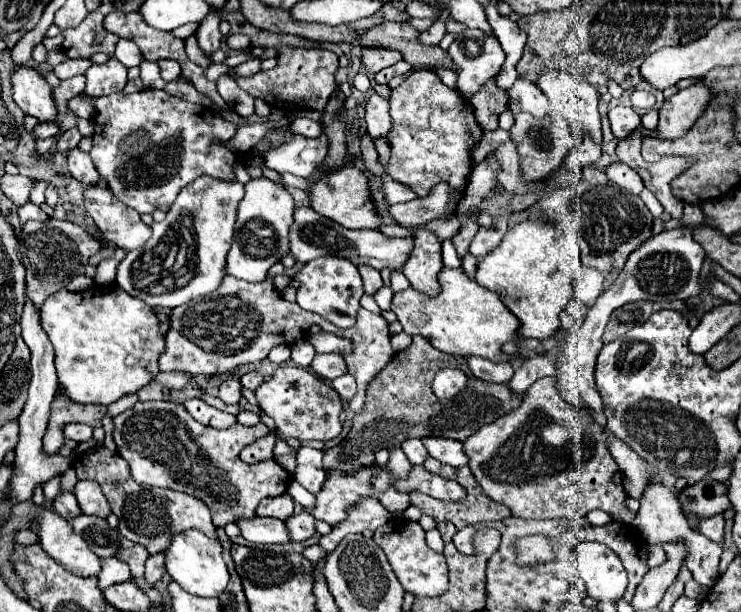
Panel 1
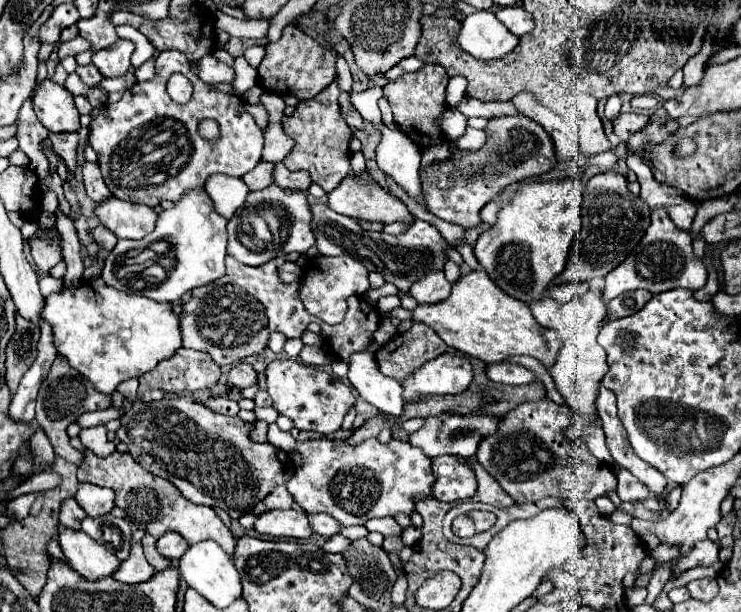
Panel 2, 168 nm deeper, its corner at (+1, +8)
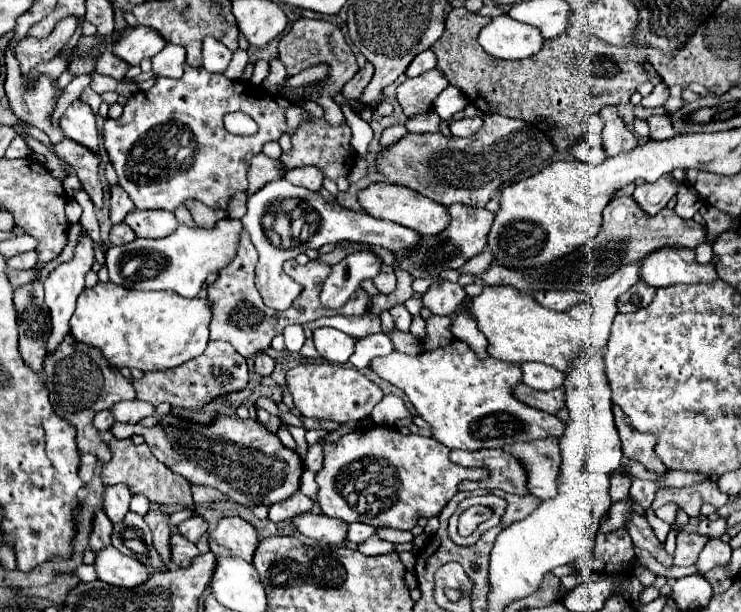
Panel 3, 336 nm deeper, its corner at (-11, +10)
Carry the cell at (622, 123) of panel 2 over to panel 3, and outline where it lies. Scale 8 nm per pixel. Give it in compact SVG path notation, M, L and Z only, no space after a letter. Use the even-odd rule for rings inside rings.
M650 116L648 120L648 128L650 128L650 140L664 140L664 138L672 138L676 136L676 130L670 124L668 116Z

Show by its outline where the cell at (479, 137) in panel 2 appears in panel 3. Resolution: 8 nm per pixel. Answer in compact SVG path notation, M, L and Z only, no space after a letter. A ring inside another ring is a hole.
M462 118L462 120L456 120L454 124L450 124L450 130L458 138L470 138L482 128L482 124L484 124L482 118Z

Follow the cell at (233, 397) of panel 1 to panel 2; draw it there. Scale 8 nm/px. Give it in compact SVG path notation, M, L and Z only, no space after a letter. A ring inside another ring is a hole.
M236 364L232 370L230 370L230 376L228 376L230 384L236 386L236 388L246 388L246 386L254 386L258 382L258 374L256 370L250 366L250 364Z

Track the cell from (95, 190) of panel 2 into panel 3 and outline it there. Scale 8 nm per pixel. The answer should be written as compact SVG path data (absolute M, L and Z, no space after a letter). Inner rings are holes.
M110 186L110 218L114 224L122 222L124 216L134 210L134 204L130 200L130 196L120 188L120 186Z

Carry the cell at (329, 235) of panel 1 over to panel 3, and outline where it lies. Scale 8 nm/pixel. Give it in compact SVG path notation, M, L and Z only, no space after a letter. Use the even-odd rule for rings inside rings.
M452 204L448 206L450 214L450 224L446 230L440 232L438 238L434 236L422 236L420 244L416 248L410 248L406 254L394 252L394 260L400 266L400 270L408 272L412 278L426 278L426 280L436 280L444 270L458 270L462 268L472 256L480 254L486 248L486 234L492 226L494 214L484 210L484 208L472 208L464 204Z

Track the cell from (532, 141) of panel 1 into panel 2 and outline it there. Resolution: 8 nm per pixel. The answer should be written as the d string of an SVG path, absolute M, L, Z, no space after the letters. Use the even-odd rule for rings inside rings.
M526 116L492 118L484 128L488 140L480 150L454 150L444 162L420 170L422 196L426 208L454 224L474 228L480 224L480 208L514 182L540 176L556 164L554 144L544 128Z

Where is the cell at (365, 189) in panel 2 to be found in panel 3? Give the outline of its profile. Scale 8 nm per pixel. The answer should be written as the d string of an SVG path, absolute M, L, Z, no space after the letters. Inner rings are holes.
M388 182L370 184L368 188L358 192L358 204L362 206L362 210L366 214L370 214L374 218L380 218L380 220L396 222L396 224L406 226L406 228L412 228L422 236L442 232L448 226L448 212L442 204L436 204L436 202L420 196L418 192L402 188L400 184L388 184Z

